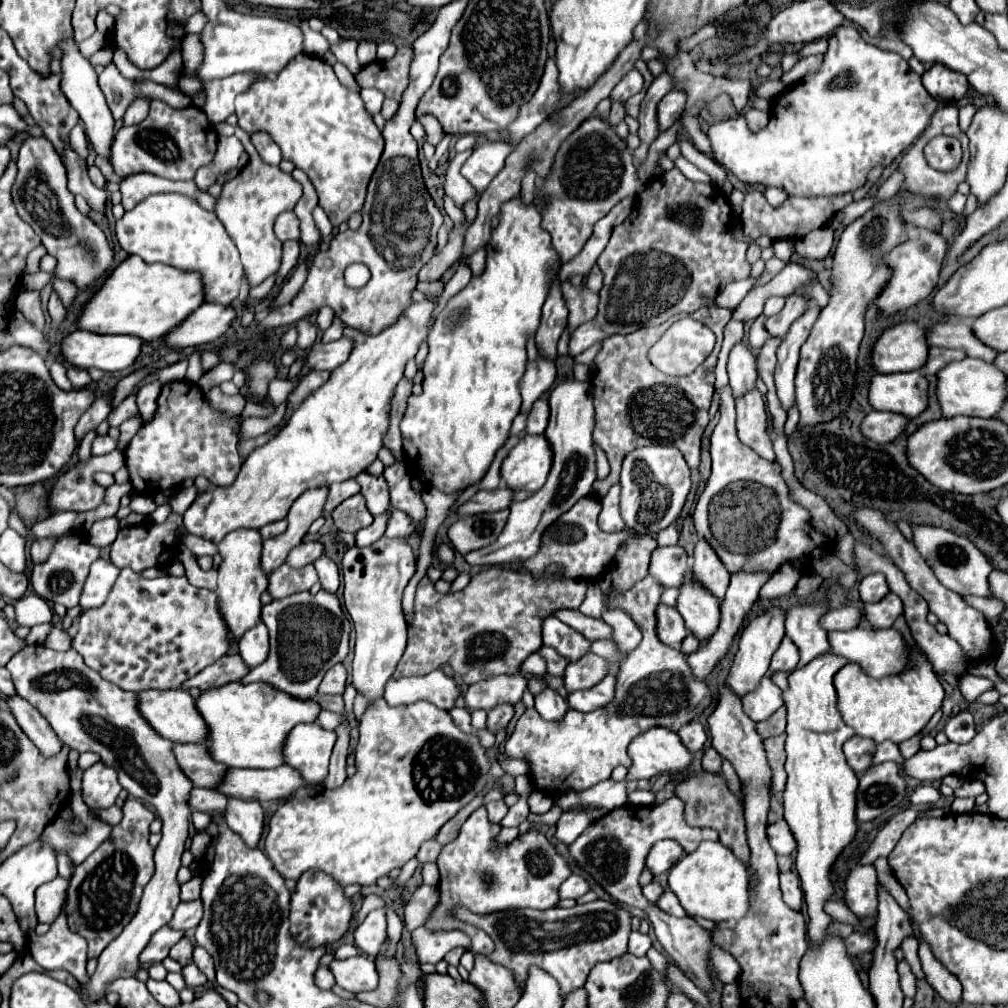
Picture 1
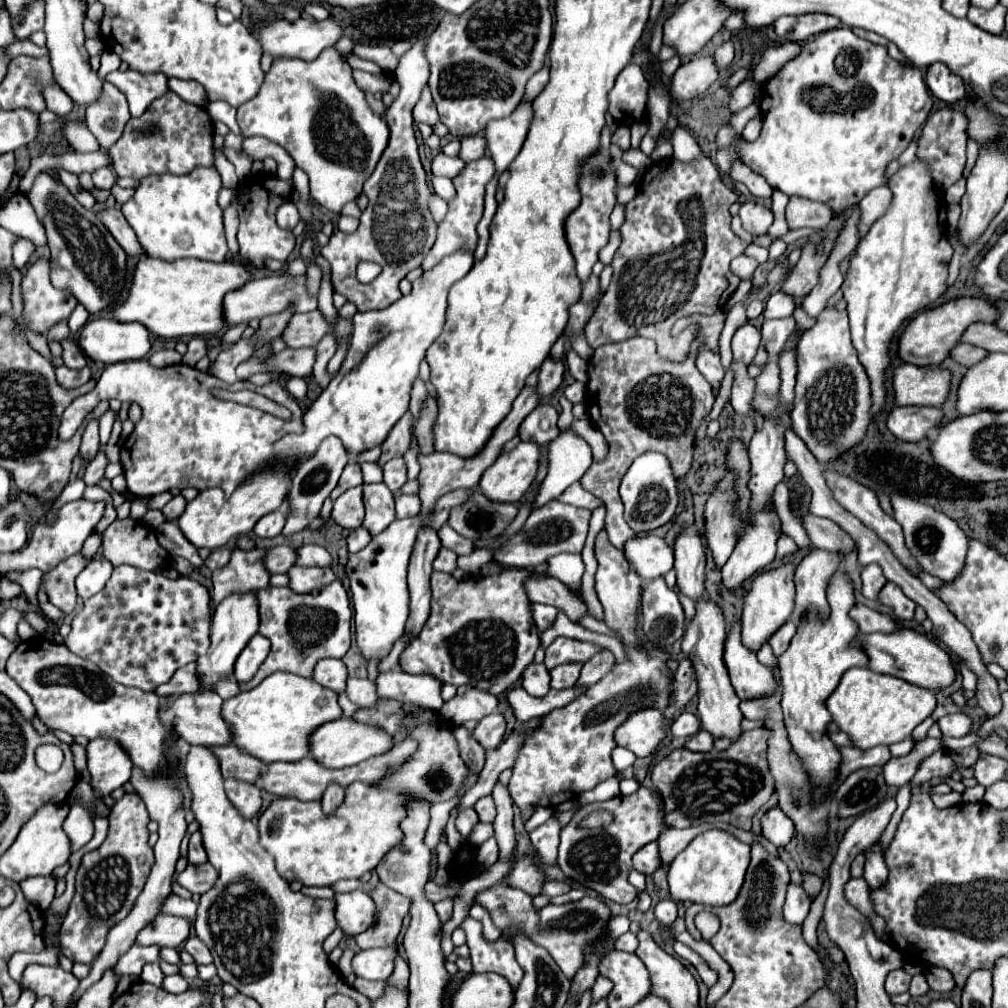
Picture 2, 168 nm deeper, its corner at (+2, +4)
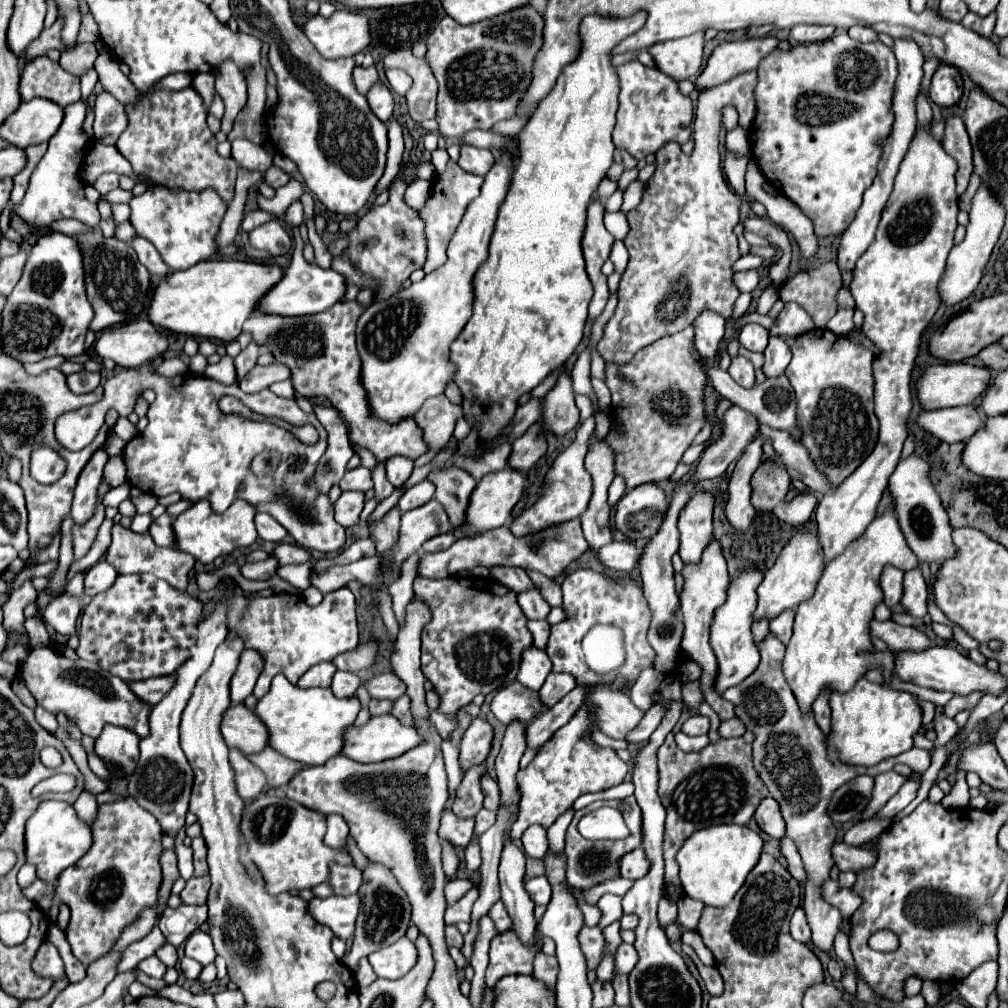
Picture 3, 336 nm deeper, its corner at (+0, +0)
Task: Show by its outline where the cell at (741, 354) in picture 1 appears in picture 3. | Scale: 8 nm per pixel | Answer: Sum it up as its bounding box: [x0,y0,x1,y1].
[739,324,769,352]

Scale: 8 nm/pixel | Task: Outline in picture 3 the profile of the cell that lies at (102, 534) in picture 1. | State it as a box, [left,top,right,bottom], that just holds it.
[67,570,87,596]

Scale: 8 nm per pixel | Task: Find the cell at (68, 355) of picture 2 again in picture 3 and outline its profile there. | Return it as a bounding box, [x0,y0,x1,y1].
[3,232,93,362]

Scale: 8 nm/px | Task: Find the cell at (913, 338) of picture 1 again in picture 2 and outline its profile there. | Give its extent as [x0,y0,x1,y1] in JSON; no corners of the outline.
[899,298,999,366]

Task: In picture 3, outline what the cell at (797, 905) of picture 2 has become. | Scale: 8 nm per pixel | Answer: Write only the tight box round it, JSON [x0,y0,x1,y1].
[791,906,811,942]

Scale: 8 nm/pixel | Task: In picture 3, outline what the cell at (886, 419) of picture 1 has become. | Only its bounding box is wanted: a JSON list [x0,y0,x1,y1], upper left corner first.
[915,406,983,442]

